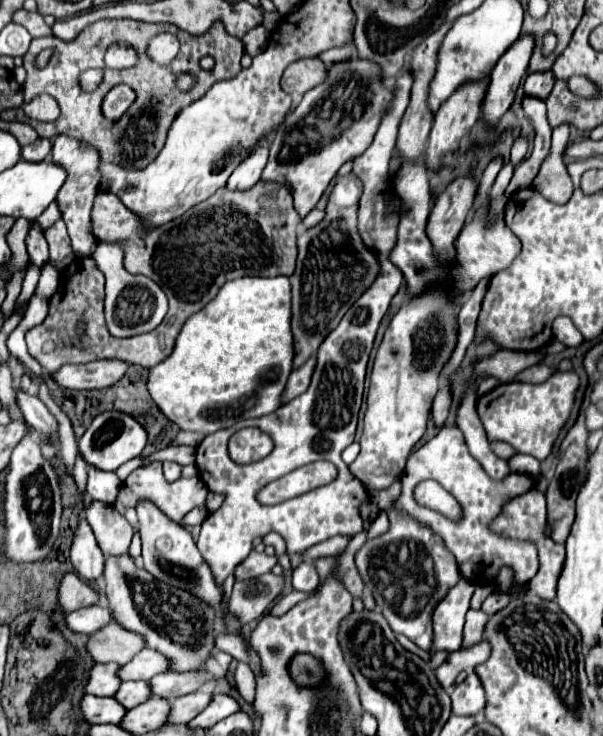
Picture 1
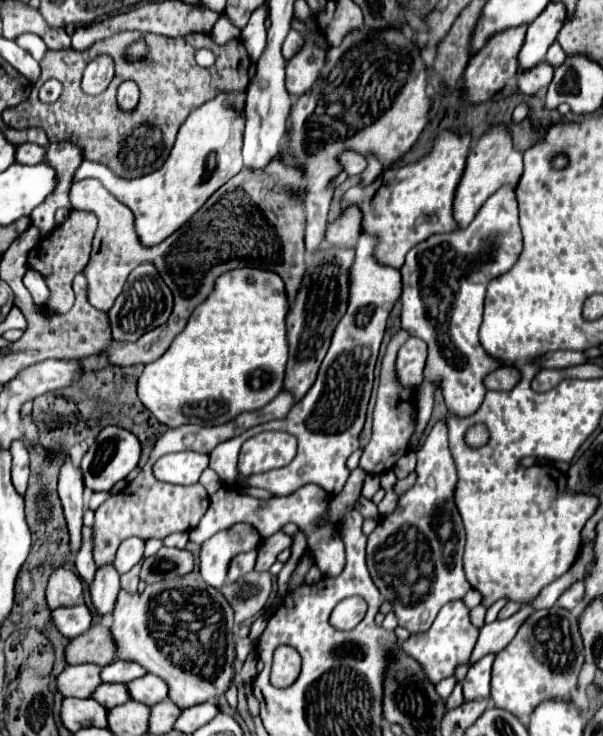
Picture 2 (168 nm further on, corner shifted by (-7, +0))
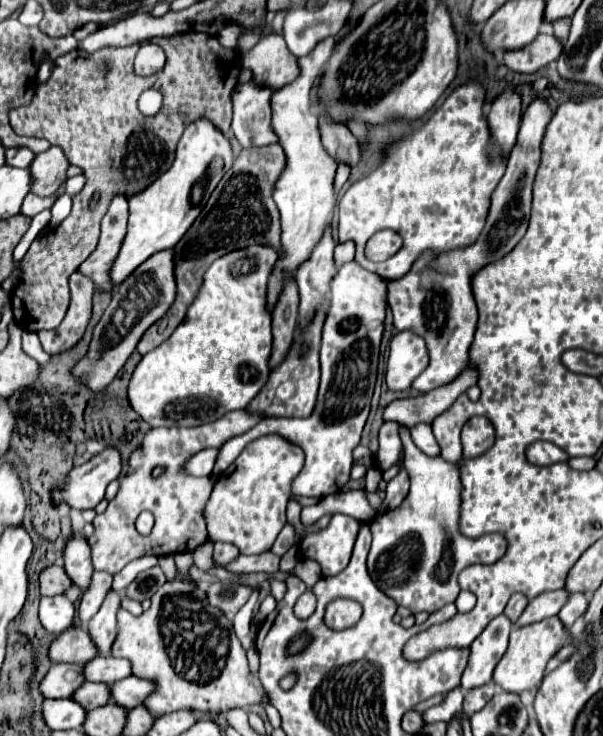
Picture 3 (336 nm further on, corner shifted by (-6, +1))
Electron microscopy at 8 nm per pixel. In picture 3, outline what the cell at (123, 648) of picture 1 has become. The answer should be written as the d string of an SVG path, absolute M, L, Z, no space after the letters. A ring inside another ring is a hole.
M70 626L50 644L48 656L52 662L86 664L96 656L96 648L86 630L80 626Z

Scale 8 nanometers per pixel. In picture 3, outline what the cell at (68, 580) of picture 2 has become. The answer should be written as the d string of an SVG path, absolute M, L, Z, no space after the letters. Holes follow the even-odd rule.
M46 566L44 570L40 570L40 594L42 596L56 596L56 594L64 594L66 588L72 584L72 580L66 576L62 566Z

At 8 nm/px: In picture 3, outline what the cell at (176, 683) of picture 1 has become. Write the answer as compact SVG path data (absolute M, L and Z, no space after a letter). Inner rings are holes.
M128 676L128 678L112 684L110 688L112 688L112 700L118 706L124 706L126 710L140 706L144 702L144 698L154 690L152 682L136 678L136 676Z

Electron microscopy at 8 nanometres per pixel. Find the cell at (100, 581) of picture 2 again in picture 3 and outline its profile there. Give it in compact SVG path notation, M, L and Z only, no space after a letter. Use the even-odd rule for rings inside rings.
M110 590L98 614L90 620L88 632L98 650L98 656L110 656L112 642L116 640L116 612L120 608L120 594Z

